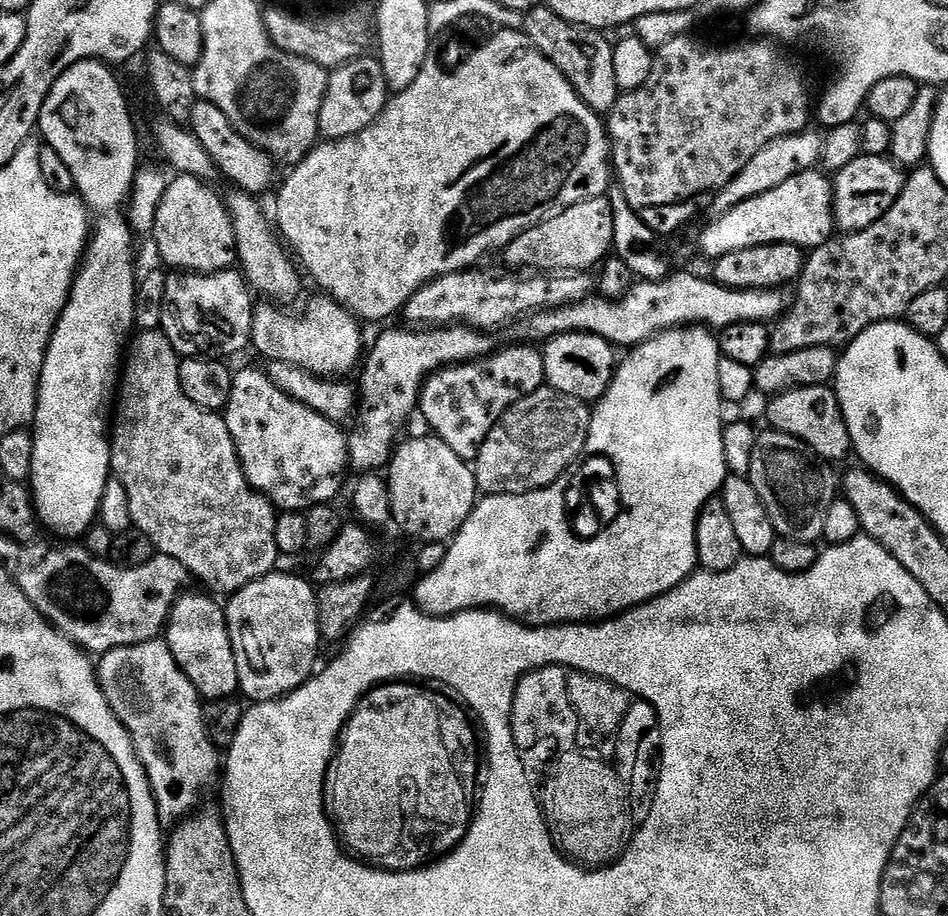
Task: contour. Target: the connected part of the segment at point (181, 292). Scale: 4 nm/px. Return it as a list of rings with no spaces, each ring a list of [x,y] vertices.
[[[173,271],[166,282],[160,328],[181,357],[229,358],[249,347],[253,311],[253,293],[239,271]]]

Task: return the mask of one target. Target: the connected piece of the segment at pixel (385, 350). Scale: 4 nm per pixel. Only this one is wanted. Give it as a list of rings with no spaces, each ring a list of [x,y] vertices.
[[[403,326],[404,328],[392,328],[389,332],[384,332],[376,341],[372,344],[372,349],[367,349],[366,355],[362,360],[362,369],[364,368],[364,373],[360,376],[360,384],[358,383],[358,420],[360,416],[360,425],[357,426],[353,432],[350,432],[348,436],[348,462],[353,469],[357,468],[357,473],[360,474],[372,474],[377,470],[383,469],[387,465],[388,461],[391,460],[394,451],[394,445],[397,443],[396,435],[400,432],[400,427],[408,420],[408,415],[411,412],[415,413],[417,411],[420,402],[420,391],[424,388],[424,381],[428,377],[434,375],[435,372],[439,372],[442,368],[447,368],[454,364],[462,364],[465,362],[471,362],[474,360],[481,359],[493,351],[494,345],[492,345],[492,336],[485,334],[474,328],[466,328],[463,326],[449,326],[447,328],[429,328],[427,330],[413,330],[411,327]]]

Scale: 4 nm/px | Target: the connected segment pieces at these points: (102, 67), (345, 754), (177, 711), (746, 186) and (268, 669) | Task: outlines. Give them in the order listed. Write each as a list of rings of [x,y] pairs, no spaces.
[[[81,60],[73,68],[67,68],[54,82],[49,90],[46,102],[40,111],[39,135],[44,135],[43,143],[49,148],[58,150],[58,158],[66,162],[70,174],[74,174],[76,192],[81,200],[88,205],[95,217],[94,227],[90,232],[88,247],[82,257],[82,267],[76,273],[76,279],[72,282],[72,290],[68,293],[68,301],[64,309],[60,311],[60,320],[56,323],[56,329],[52,332],[52,341],[48,344],[48,351],[44,353],[44,365],[40,375],[40,395],[37,396],[36,414],[34,419],[34,458],[32,459],[32,475],[30,477],[30,491],[32,502],[36,506],[37,517],[45,529],[56,535],[56,538],[80,538],[84,533],[97,523],[100,515],[100,503],[102,502],[102,490],[106,490],[106,482],[110,478],[112,470],[112,442],[110,439],[110,409],[114,404],[114,397],[118,392],[118,381],[122,375],[122,357],[126,352],[126,345],[130,340],[136,319],[134,318],[134,302],[136,301],[136,285],[138,283],[138,271],[136,272],[136,252],[132,249],[134,233],[128,223],[128,217],[121,209],[132,190],[132,182],[136,179],[138,163],[136,164],[136,128],[132,125],[132,116],[128,113],[128,100],[120,89],[118,81],[112,77],[113,69],[103,62],[94,60]]]
[[[399,678],[373,687],[367,694],[361,696],[359,704],[353,708],[347,724],[344,725],[343,732],[338,737],[338,747],[328,764],[328,773],[324,775],[325,809],[330,813],[330,819],[339,839],[349,849],[352,847],[353,850],[351,849],[351,851],[357,857],[368,862],[374,862],[375,867],[381,870],[411,872],[425,867],[437,858],[447,856],[452,849],[457,848],[463,842],[464,837],[468,835],[468,826],[474,819],[474,797],[478,792],[478,782],[476,786],[476,740],[478,744],[478,732],[474,724],[474,729],[472,729],[471,723],[473,724],[473,721],[470,719],[460,697],[451,689],[445,688],[444,684],[437,680]]]
[[[163,639],[115,648],[99,660],[102,694],[130,734],[136,757],[148,775],[161,825],[171,825],[172,816],[187,817],[197,807],[204,788],[215,780],[217,783],[222,772],[221,753],[206,734],[202,697],[190,678],[182,674]]]
[[[813,130],[795,132],[792,136],[780,136],[774,142],[762,146],[737,176],[716,195],[710,208],[713,213],[719,214],[746,202],[750,198],[758,198],[758,194],[766,194],[766,190],[774,190],[774,186],[782,186],[786,178],[794,178],[794,174],[815,169],[821,163],[824,154],[825,137],[819,136]]]
[[[277,570],[269,576],[250,582],[242,590],[231,593],[229,600],[232,601],[226,604],[230,642],[234,646],[234,658],[238,662],[240,692],[248,695],[249,701],[278,700],[281,696],[287,696],[302,687],[317,671],[316,655],[320,652],[320,644],[322,645],[317,589],[305,580],[300,576],[291,576],[288,572]]]

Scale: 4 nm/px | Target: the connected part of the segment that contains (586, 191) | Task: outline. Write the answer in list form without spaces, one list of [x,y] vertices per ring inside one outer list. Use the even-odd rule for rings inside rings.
[[[513,30],[508,36],[500,36],[500,40],[492,44],[492,48],[484,48],[484,52],[480,52],[480,56],[476,56],[476,60],[472,60],[472,64],[468,64],[468,68],[464,68],[460,76],[440,76],[436,68],[425,63],[418,78],[414,78],[414,82],[406,90],[396,92],[389,99],[382,115],[370,127],[345,140],[317,143],[289,172],[292,173],[285,178],[284,185],[280,188],[280,197],[276,200],[276,216],[274,212],[279,235],[302,268],[304,263],[303,271],[312,275],[313,282],[320,287],[319,291],[364,322],[384,320],[395,312],[397,315],[409,298],[428,281],[448,276],[451,272],[475,269],[479,265],[476,263],[483,256],[488,256],[491,252],[499,253],[510,242],[514,242],[518,234],[538,226],[543,220],[549,220],[559,212],[565,212],[578,202],[605,195],[610,188],[608,179],[611,181],[614,176],[610,167],[610,141],[605,121],[588,107],[588,103],[572,89],[568,79],[520,30]],[[455,220],[456,232],[447,236]]]

